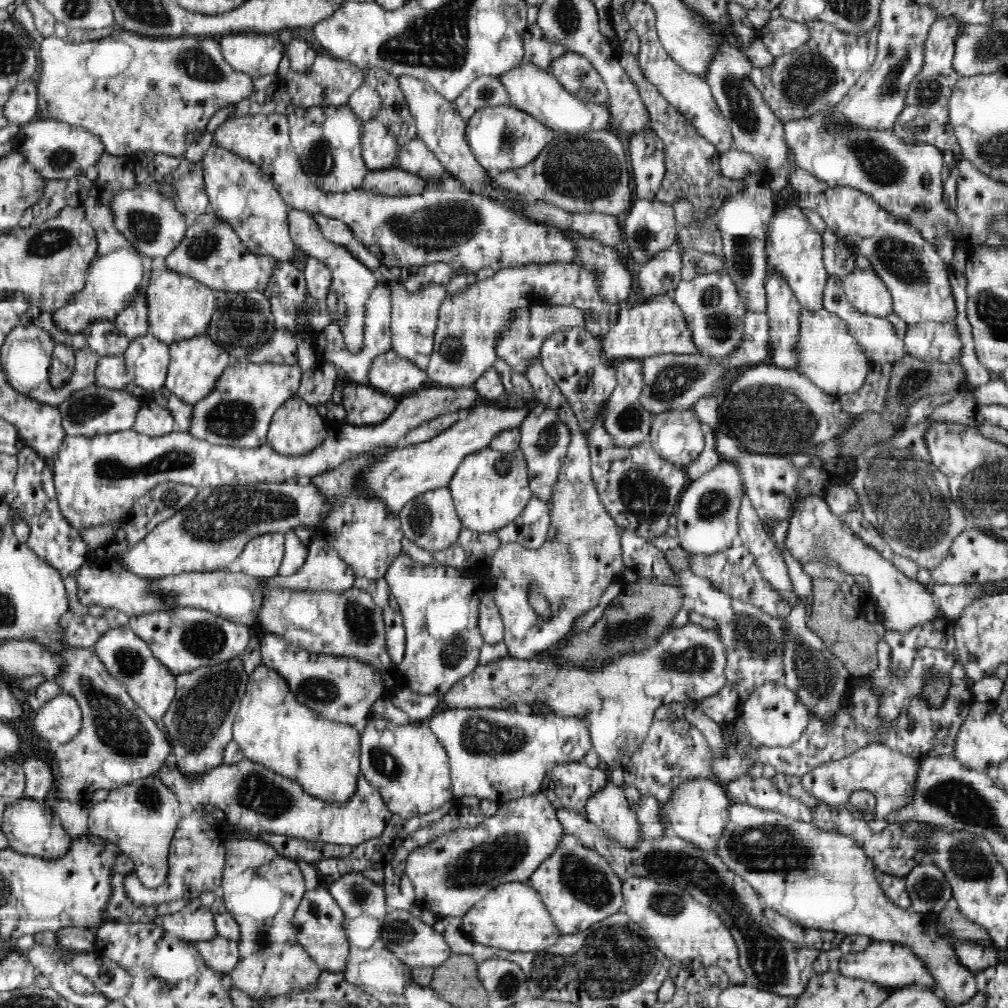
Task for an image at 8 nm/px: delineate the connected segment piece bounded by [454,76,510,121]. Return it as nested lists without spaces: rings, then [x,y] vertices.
[[[483,76],[473,80],[454,103],[460,117],[468,121],[482,108],[510,105],[510,97],[500,77]]]

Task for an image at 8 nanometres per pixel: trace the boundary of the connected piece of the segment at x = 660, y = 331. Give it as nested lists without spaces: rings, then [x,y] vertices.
[[[671,293],[656,295],[639,304],[623,306],[622,312],[618,308],[615,311],[618,318],[606,328],[606,332],[602,334],[602,344],[598,344],[602,358],[641,361],[648,356],[662,354],[703,354],[692,338],[683,310],[675,303]]]

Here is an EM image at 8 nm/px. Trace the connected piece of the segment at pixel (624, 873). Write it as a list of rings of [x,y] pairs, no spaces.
[[[558,808],[556,814],[564,832],[574,835],[581,840],[584,847],[590,847],[607,858],[622,883],[637,877],[676,885],[687,890],[697,902],[712,909],[736,941],[740,969],[746,976],[744,985],[780,994],[782,997],[797,998],[804,992],[814,973],[812,966],[821,950],[816,947],[797,947],[768,926],[768,919],[757,892],[748,882],[731,872],[715,852],[701,850],[694,843],[671,835],[652,841],[644,839],[639,843],[638,849],[630,851],[581,814],[567,808]]]

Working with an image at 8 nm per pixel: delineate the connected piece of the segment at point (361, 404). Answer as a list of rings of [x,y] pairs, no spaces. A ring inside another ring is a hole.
[[[346,383],[344,390],[342,390],[342,407],[347,414],[345,424],[351,426],[378,425],[391,416],[390,414],[394,412],[398,404],[397,398],[384,394],[368,385]]]

